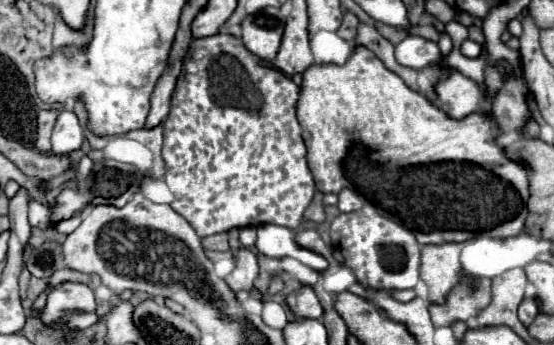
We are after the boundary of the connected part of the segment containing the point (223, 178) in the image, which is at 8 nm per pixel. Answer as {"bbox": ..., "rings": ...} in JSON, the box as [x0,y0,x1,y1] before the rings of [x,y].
{"bbox":[163,32,315,238],"rings":[[[219,32],[215,36],[207,36],[207,38],[197,38],[191,44],[189,56],[185,58],[183,64],[183,72],[177,78],[177,86],[171,98],[171,112],[163,124],[163,160],[165,160],[165,182],[169,186],[169,190],[175,196],[175,202],[171,204],[171,208],[181,214],[191,226],[193,230],[203,238],[203,236],[211,236],[211,234],[219,234],[219,232],[229,232],[233,228],[243,228],[243,226],[261,226],[261,224],[277,224],[277,226],[285,226],[291,230],[299,230],[299,226],[303,224],[303,212],[309,206],[309,202],[313,200],[315,194],[315,182],[311,176],[311,170],[307,166],[307,150],[301,138],[301,126],[297,122],[297,114],[295,114],[295,102],[299,100],[299,86],[281,70],[277,68],[269,68],[269,66],[261,66],[257,64],[257,56],[251,54],[241,38],[235,38],[231,34]]]}

